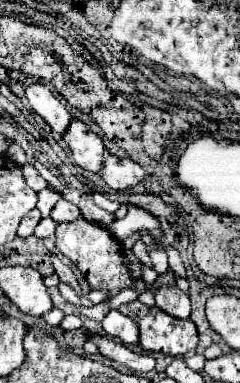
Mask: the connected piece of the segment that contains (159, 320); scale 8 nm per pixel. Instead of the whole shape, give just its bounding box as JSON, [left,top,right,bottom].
[121,302,199,356]

